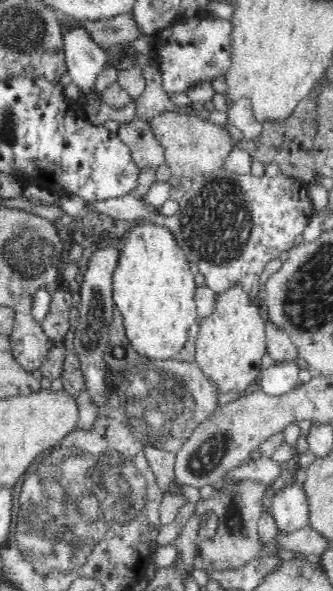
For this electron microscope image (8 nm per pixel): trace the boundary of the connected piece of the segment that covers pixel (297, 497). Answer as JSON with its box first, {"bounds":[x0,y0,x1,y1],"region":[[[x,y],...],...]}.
{"bounds":[271,477,309,530],"region":[[[295,477],[295,482],[285,484],[283,488],[277,490],[277,493],[271,498],[272,511],[274,512],[278,528],[282,530],[297,530],[301,528],[303,524],[307,523],[309,516],[309,497],[304,487],[304,482],[298,482]]]}

